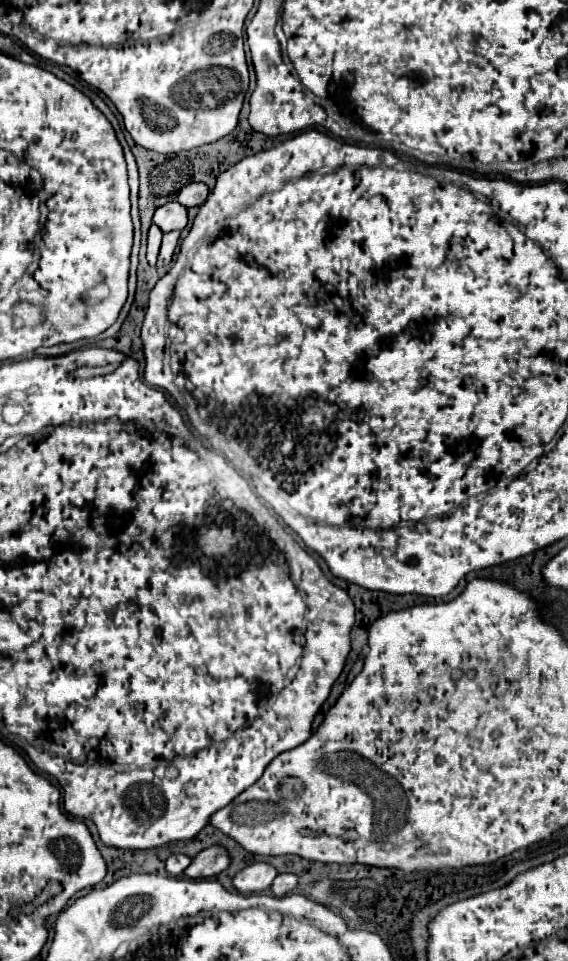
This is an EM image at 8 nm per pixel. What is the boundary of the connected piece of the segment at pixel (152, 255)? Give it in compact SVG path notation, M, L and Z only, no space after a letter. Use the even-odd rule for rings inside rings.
M154 224L148 230L148 250L146 250L146 260L148 264L156 264L156 256L160 250L160 240L162 240L162 232L160 228L156 228Z

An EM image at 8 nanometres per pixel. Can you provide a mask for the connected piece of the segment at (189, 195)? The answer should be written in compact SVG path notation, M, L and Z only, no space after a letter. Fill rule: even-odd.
M192 182L188 186L184 186L178 196L176 196L176 202L178 204L184 204L184 208L194 208L194 206L200 206L206 198L208 198L208 186L202 184L202 182Z

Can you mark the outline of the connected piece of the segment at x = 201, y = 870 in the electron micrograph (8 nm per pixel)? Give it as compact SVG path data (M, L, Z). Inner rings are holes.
M212 846L202 850L196 858L192 858L192 864L184 870L184 876L188 878L212 878L226 870L230 864L228 852L222 846Z

